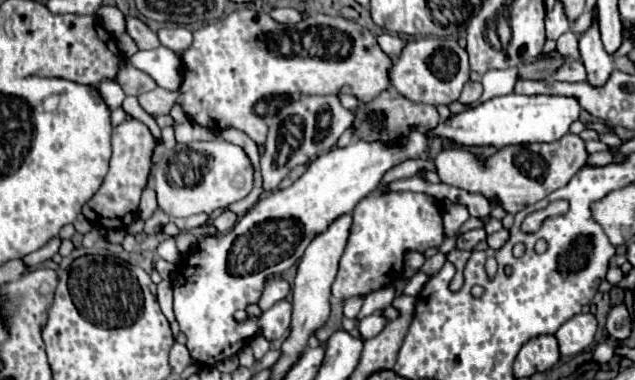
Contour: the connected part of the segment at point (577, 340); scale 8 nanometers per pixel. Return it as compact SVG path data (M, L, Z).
M576 314L568 322L564 322L554 334L560 346L562 356L572 356L582 352L594 342L596 334L596 318L594 314Z

